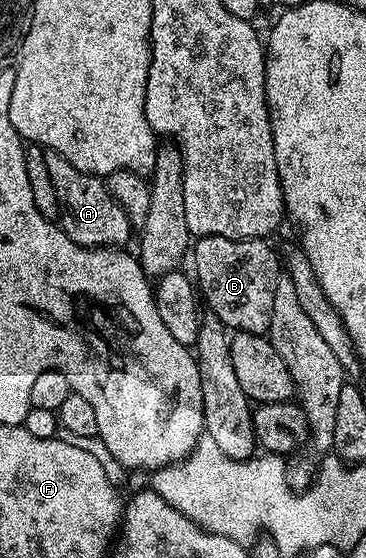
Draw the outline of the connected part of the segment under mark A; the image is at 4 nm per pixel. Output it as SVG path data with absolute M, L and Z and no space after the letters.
M44 151L46 172L50 172L50 184L58 196L60 217L58 225L64 235L74 240L79 246L89 248L120 248L125 245L131 234L134 234L132 221L122 212L122 208L110 196L107 185L97 175L87 174L74 164L70 164L58 152Z

